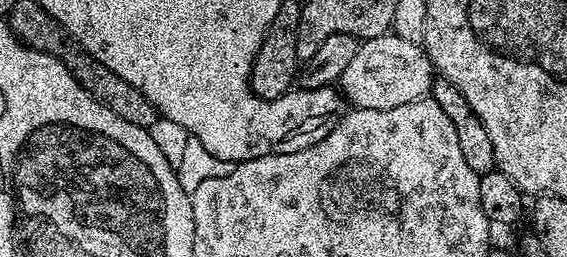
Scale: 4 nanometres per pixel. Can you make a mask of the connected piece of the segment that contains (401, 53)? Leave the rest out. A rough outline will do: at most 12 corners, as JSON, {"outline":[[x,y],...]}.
{"outline":[[396,32],[365,38],[340,79],[356,109],[431,96],[436,70]]}

